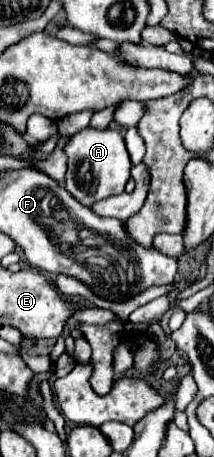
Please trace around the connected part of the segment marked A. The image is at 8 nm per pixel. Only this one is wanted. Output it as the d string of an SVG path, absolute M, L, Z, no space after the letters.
M88 125L78 133L70 135L68 143L64 145L64 153L68 157L66 191L74 199L82 201L82 205L92 205L94 201L102 201L124 191L124 185L130 179L132 163L124 145L124 137L118 129L94 129Z

